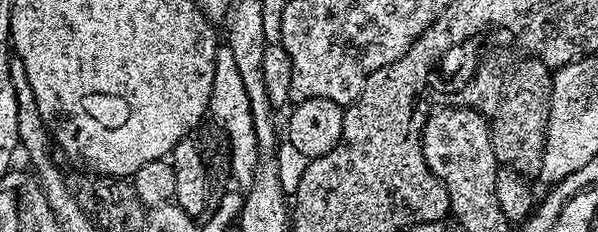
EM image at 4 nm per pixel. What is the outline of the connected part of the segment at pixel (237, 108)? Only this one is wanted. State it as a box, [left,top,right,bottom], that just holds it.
[208,47,258,190]

